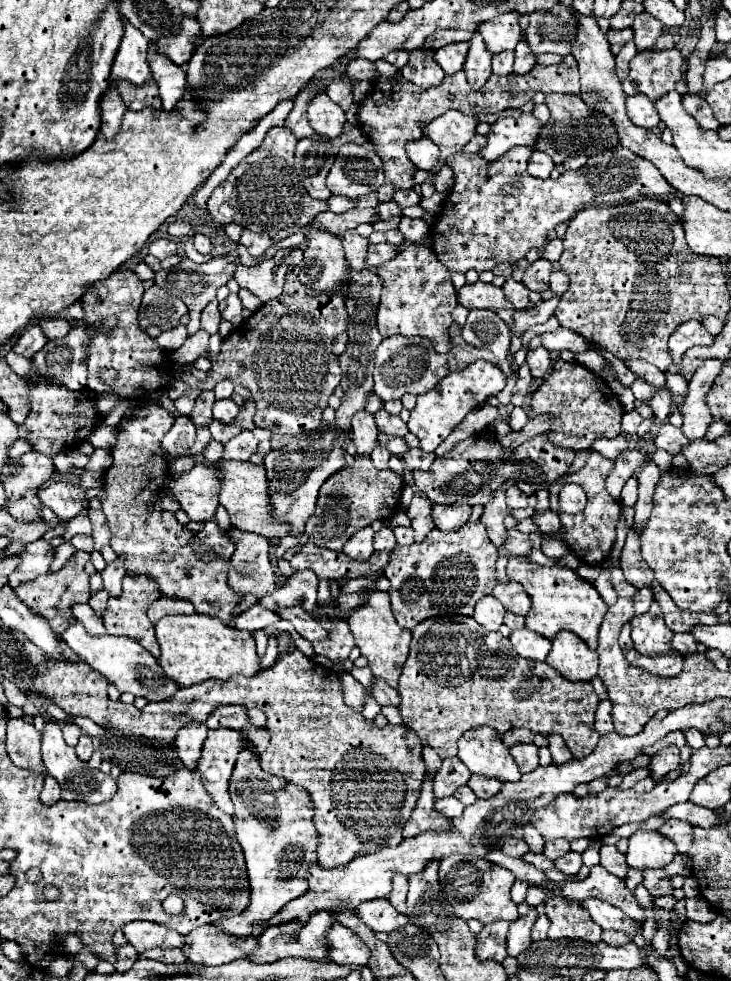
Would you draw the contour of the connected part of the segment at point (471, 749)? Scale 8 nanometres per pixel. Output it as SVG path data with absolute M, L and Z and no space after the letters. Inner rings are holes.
M490 727L470 729L464 733L458 741L458 757L472 773L494 777L502 783L520 781L522 777L508 747L494 737Z

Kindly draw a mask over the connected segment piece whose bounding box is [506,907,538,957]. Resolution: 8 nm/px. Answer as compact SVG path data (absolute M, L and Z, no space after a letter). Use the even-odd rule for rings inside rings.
M530 907L528 915L520 917L518 921L510 923L510 929L508 929L508 955L510 957L518 957L532 941L530 941L530 931L534 927L534 919L538 917L536 909Z

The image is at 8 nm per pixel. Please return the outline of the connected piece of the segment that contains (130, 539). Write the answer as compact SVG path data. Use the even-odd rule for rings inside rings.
M146 403L144 407L134 409L126 423L118 425L118 439L112 449L114 463L104 475L104 497L100 499L112 533L110 547L114 553L124 555L130 575L148 575L160 585L166 597L186 599L196 607L196 613L220 617L228 623L240 601L240 597L226 583L230 563L218 559L214 553L200 561L190 543L194 531L188 531L182 523L178 523L172 511L148 513L150 499L160 491L168 475L168 463L160 443L174 421L176 415L172 411L166 411L158 403Z

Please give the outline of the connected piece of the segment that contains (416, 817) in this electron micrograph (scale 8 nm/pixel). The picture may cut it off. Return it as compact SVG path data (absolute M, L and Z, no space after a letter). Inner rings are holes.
M430 777L424 779L422 795L418 799L418 805L416 805L412 817L406 821L406 825L402 829L402 837L410 839L426 829L436 829L436 831L450 829L448 819L442 813L436 813L436 809L434 809L434 793L432 793L432 779Z

